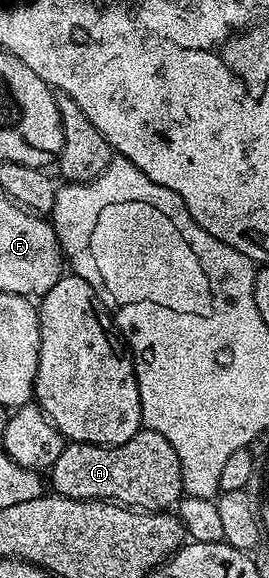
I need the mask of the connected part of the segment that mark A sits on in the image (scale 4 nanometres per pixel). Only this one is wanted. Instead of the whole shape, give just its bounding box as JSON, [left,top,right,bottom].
[49,428,184,512]

